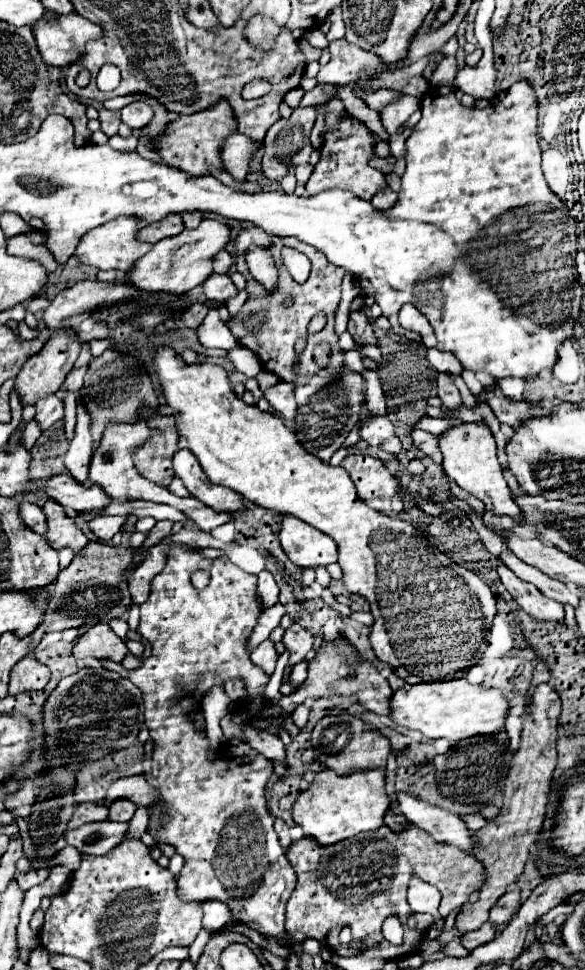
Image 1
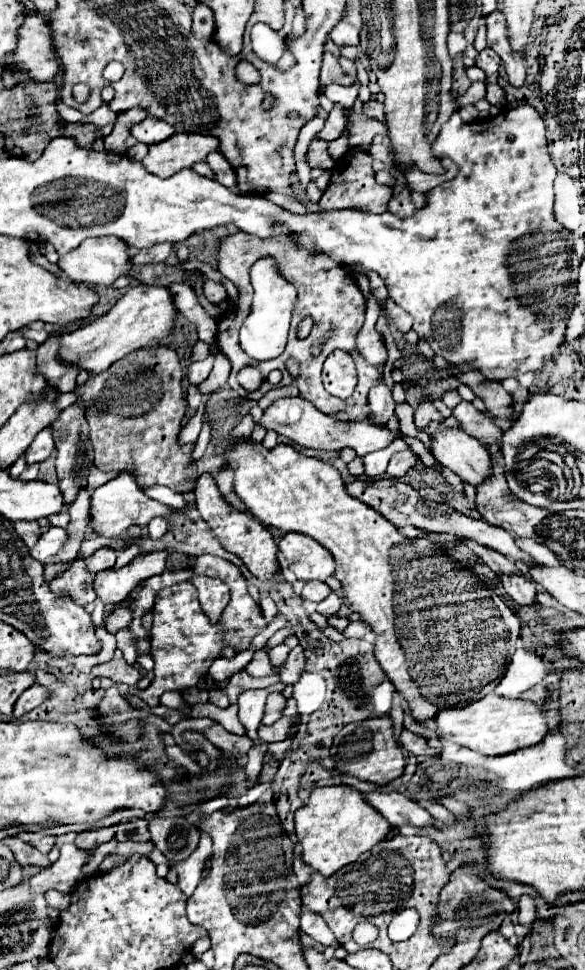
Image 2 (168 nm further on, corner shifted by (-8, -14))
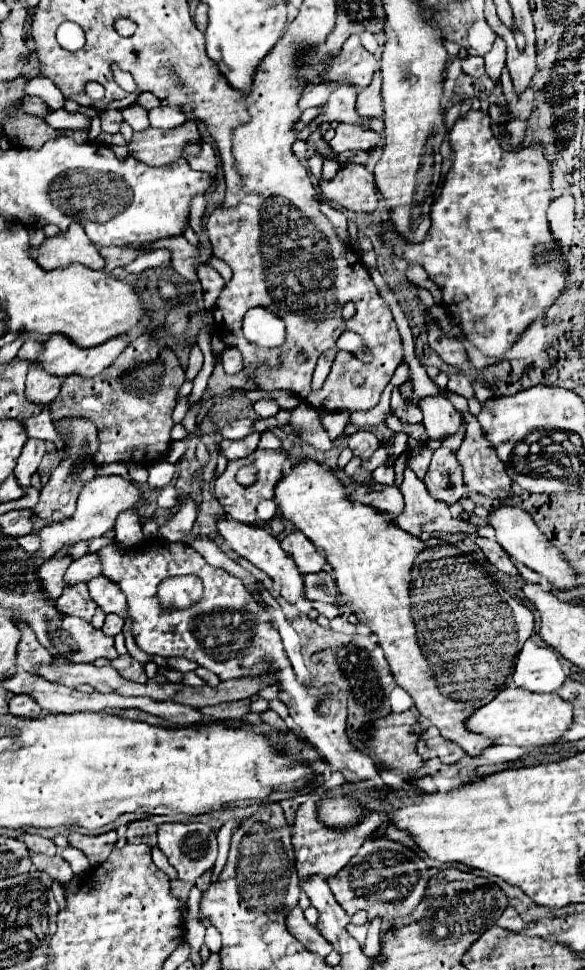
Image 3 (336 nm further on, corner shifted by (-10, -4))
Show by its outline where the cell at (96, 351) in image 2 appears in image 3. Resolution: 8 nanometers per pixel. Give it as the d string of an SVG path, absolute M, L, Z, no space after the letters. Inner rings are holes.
M51 335L43 343L43 349L37 355L35 363L55 377L95 377L115 361L115 357L125 349L125 345L129 345L129 337L117 337L97 349L77 349L73 343L65 341L65 337Z

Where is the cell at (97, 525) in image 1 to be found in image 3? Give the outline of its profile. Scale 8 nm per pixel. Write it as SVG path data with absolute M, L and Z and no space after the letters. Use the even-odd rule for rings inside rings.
M97 553L83 555L81 559L73 561L65 571L65 585L89 583L93 577L101 573L101 565L97 565Z

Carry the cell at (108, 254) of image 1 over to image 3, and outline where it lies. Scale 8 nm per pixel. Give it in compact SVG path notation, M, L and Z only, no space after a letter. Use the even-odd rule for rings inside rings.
M79 223L69 225L67 231L61 231L53 237L45 237L41 247L31 249L29 255L45 271L59 269L71 263L81 263L89 269L103 269L103 257L99 255L99 247L89 241Z

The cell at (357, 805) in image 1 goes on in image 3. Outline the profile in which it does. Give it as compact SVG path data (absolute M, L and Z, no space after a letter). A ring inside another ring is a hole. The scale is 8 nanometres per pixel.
M321 791L309 795L307 803L303 803L297 809L295 823L293 823L295 869L297 869L297 875L299 875L301 881L305 881L305 879L309 879L313 875L321 875L323 879L329 879L329 877L337 875L349 863L349 859L359 851L359 847L379 827L379 813L365 813L363 821L357 827L353 827L353 829L345 829L345 831L325 829L325 825L321 825L321 821L317 821L317 813L315 813L315 801L317 801L317 797L321 797Z

